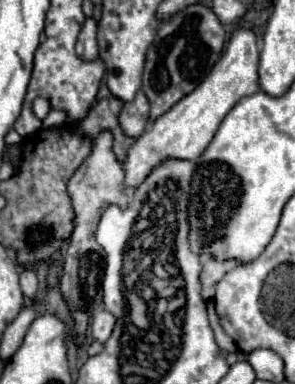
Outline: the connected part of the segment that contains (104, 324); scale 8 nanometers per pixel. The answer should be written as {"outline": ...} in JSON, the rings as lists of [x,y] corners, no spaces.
{"outline":[[[102,310],[94,316],[92,324],[90,324],[90,330],[92,330],[92,336],[100,342],[106,342],[112,334],[112,328],[114,328],[114,314],[110,314],[108,310]]]}

